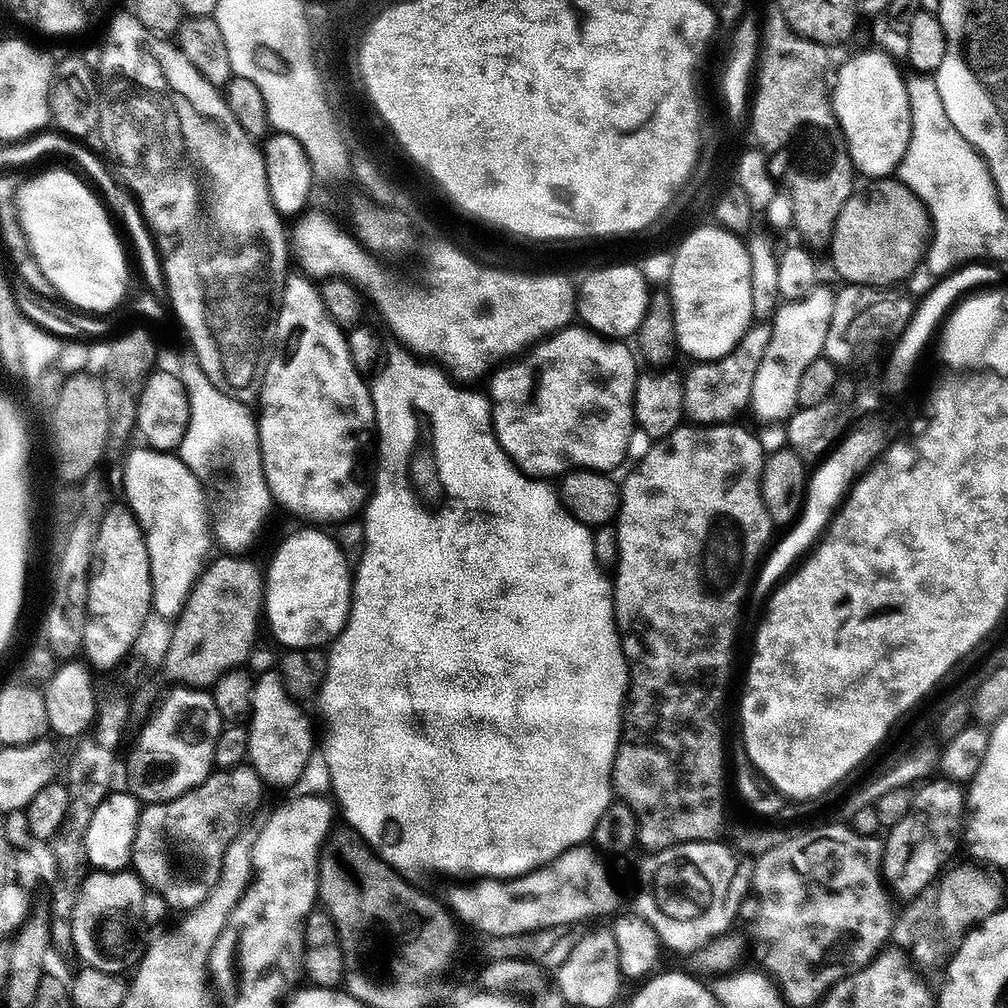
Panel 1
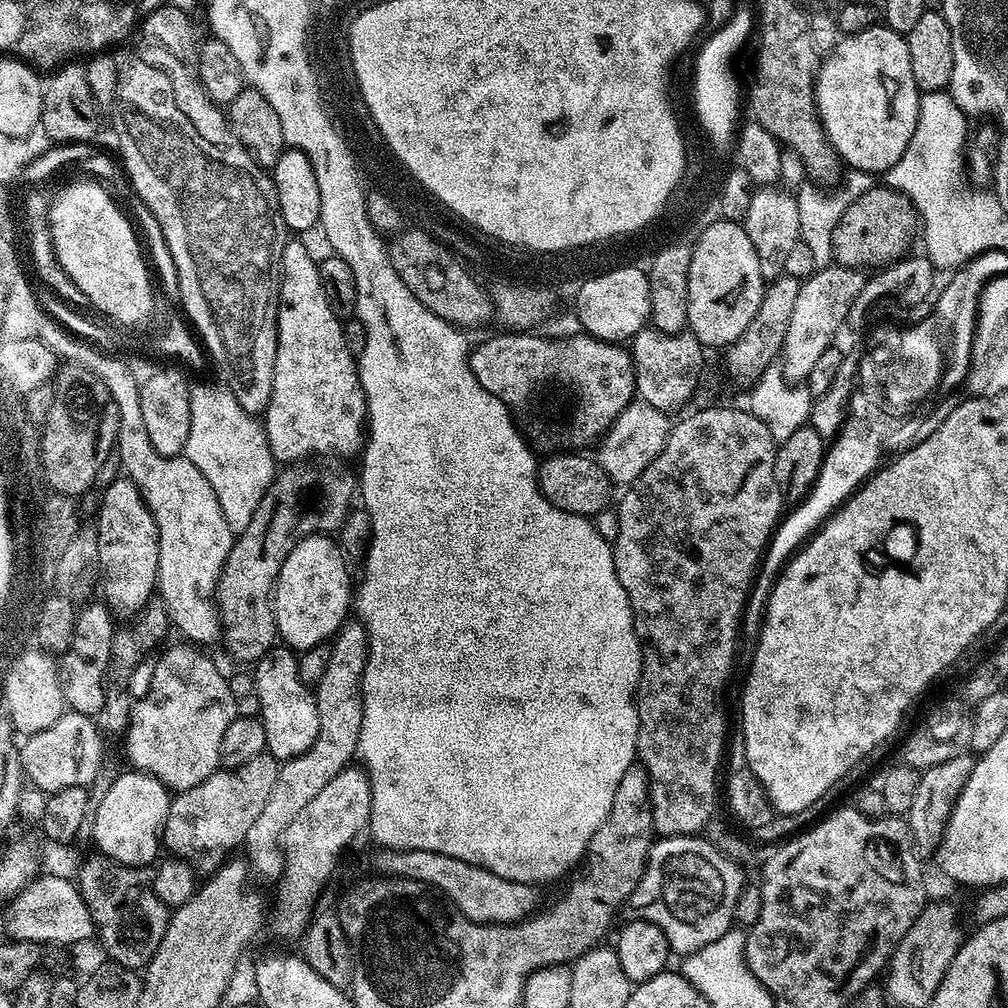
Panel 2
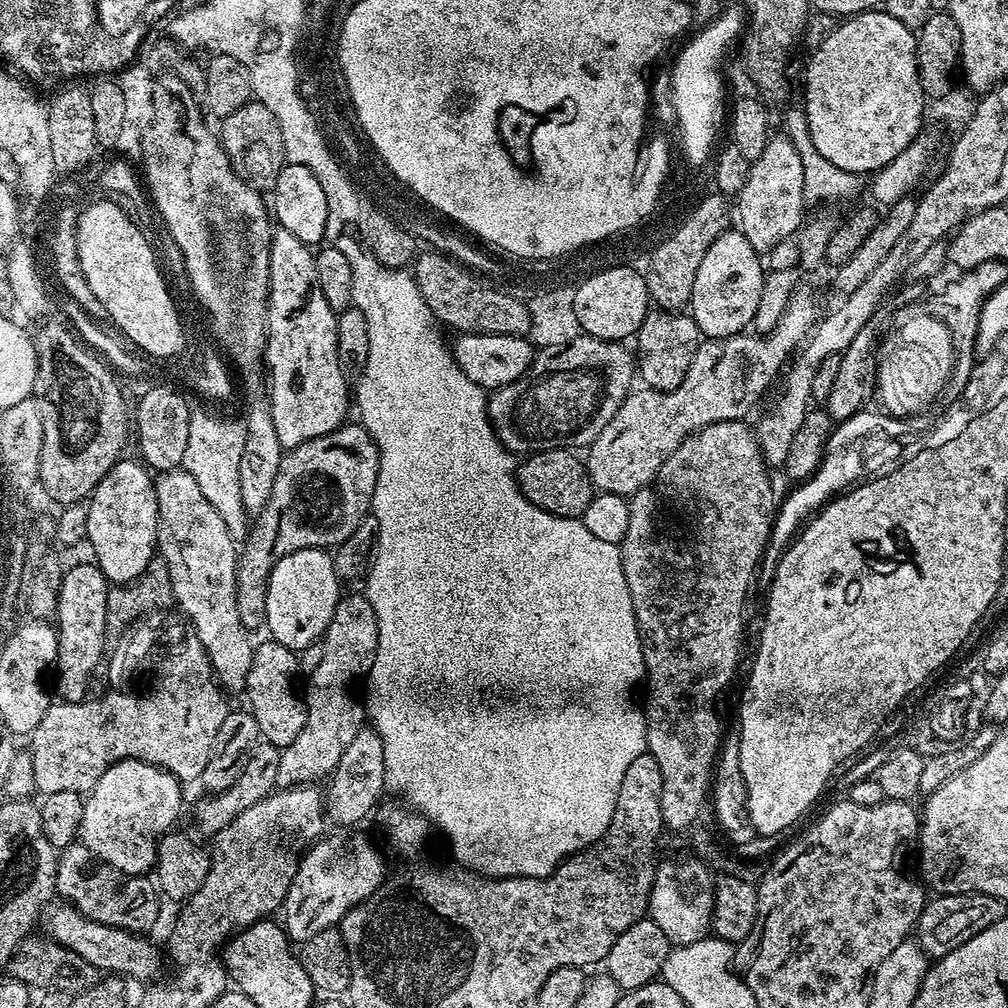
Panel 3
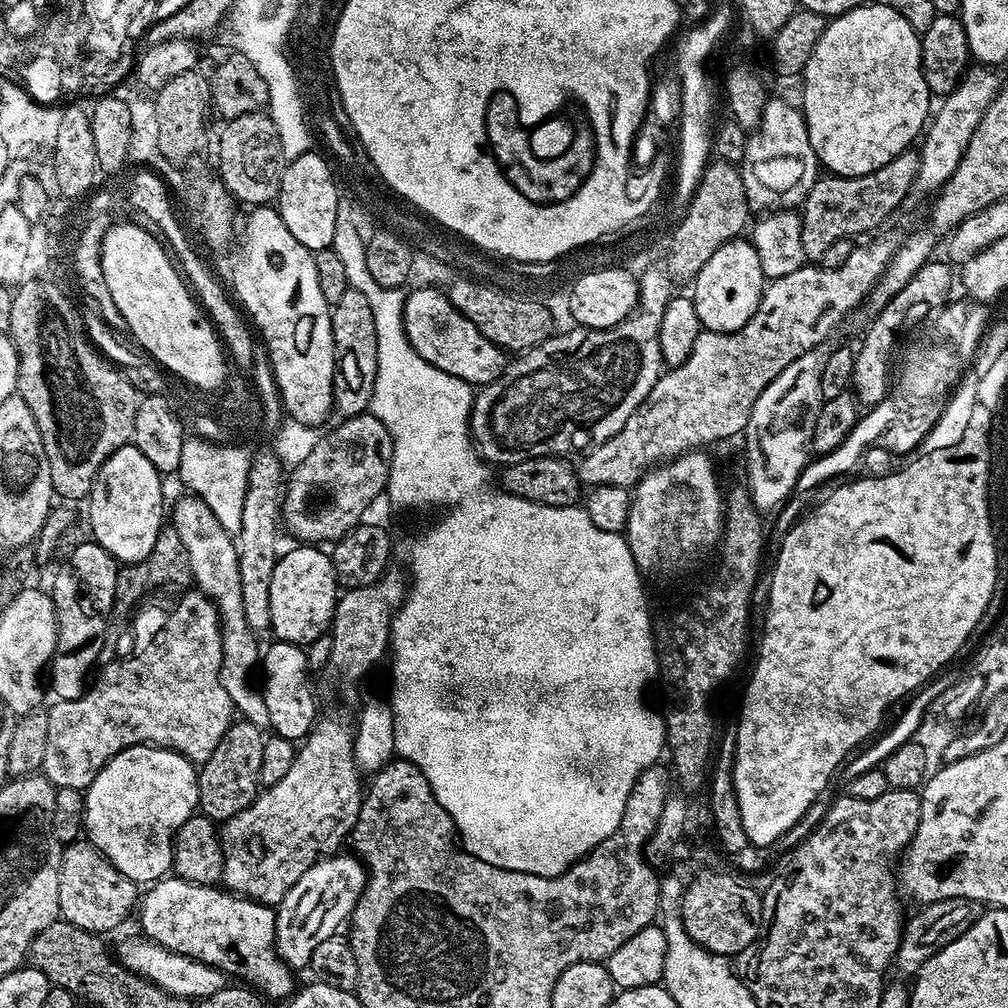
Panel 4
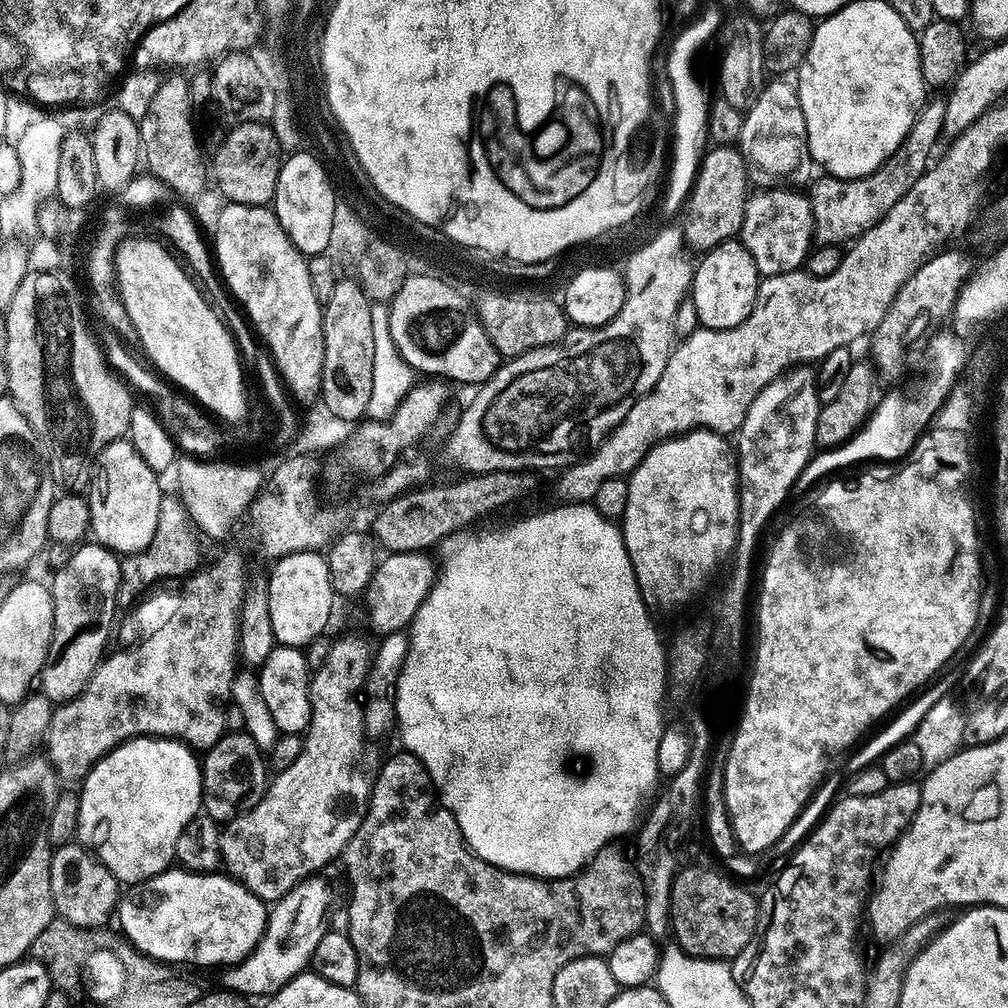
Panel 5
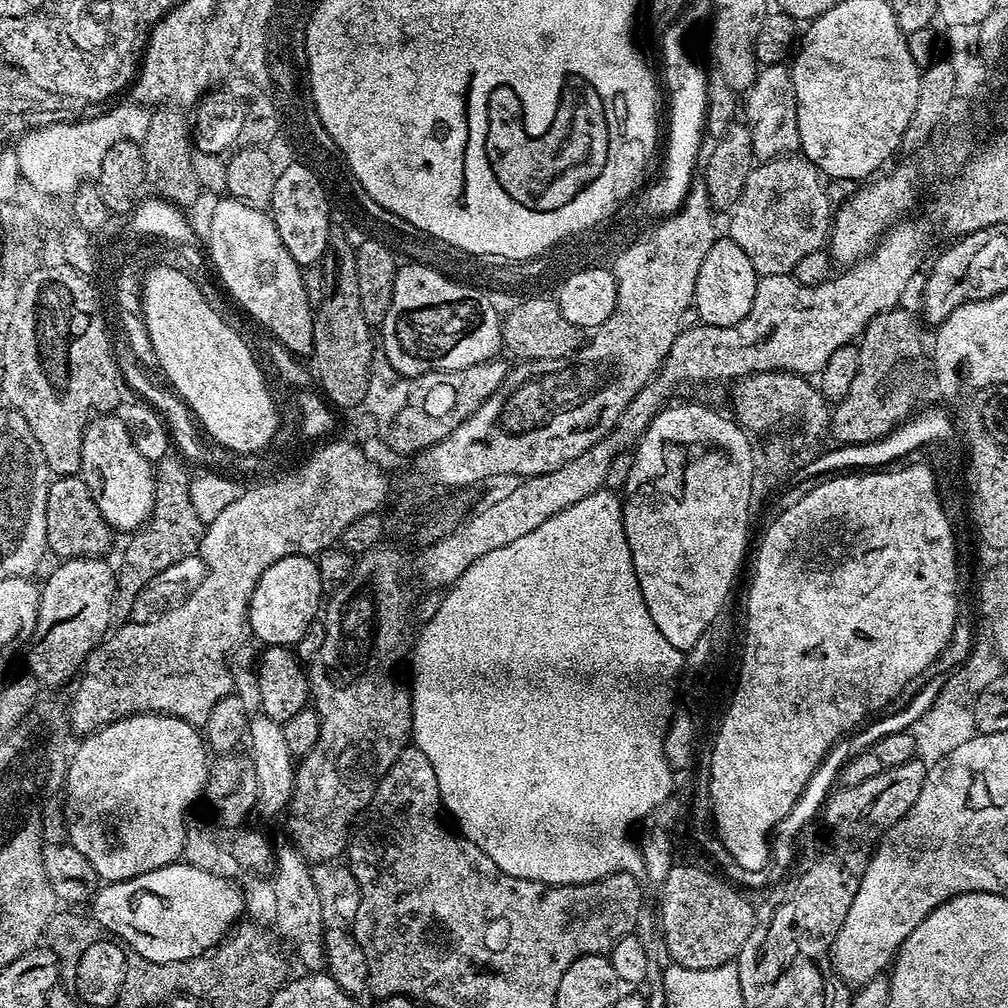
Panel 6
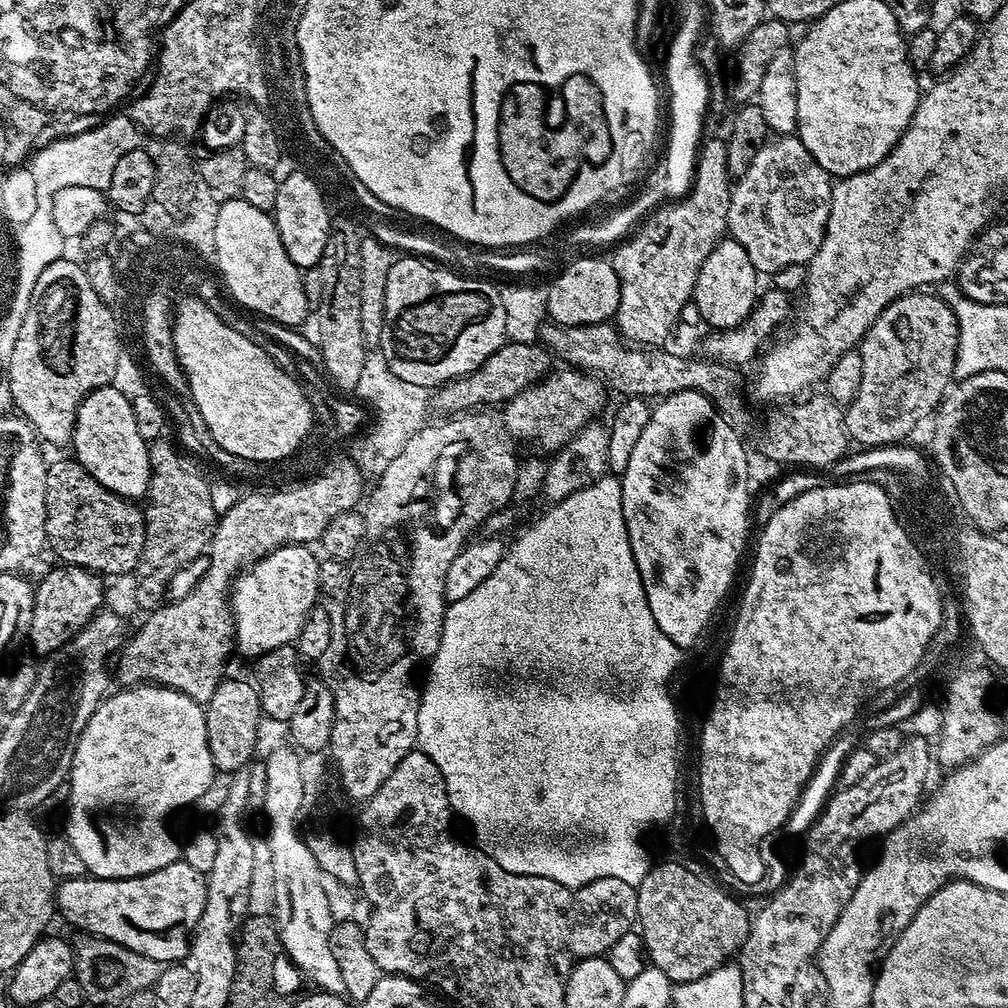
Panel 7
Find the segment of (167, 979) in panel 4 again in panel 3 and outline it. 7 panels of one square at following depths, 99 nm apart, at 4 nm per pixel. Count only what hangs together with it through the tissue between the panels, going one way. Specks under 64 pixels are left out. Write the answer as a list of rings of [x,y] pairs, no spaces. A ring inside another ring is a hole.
[[[63,907],[51,909],[53,912],[48,920],[47,935],[57,940],[59,944],[74,950],[88,963],[89,969],[101,968],[104,971],[101,973],[104,974],[115,974],[121,978],[133,976],[136,980],[148,980],[147,982],[155,981],[159,977],[156,975],[160,972],[160,952],[147,940],[149,938],[147,935],[94,922],[82,915],[77,908]]]

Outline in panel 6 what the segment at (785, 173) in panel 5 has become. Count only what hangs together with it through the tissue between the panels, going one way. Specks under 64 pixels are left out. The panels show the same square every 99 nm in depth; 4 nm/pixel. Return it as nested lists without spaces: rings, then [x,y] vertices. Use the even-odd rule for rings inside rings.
[[[787,63],[763,65],[757,71],[756,81],[746,93],[746,99],[748,99],[746,123],[752,130],[757,161],[776,160],[780,156],[795,153],[800,147],[800,135],[791,67]]]

